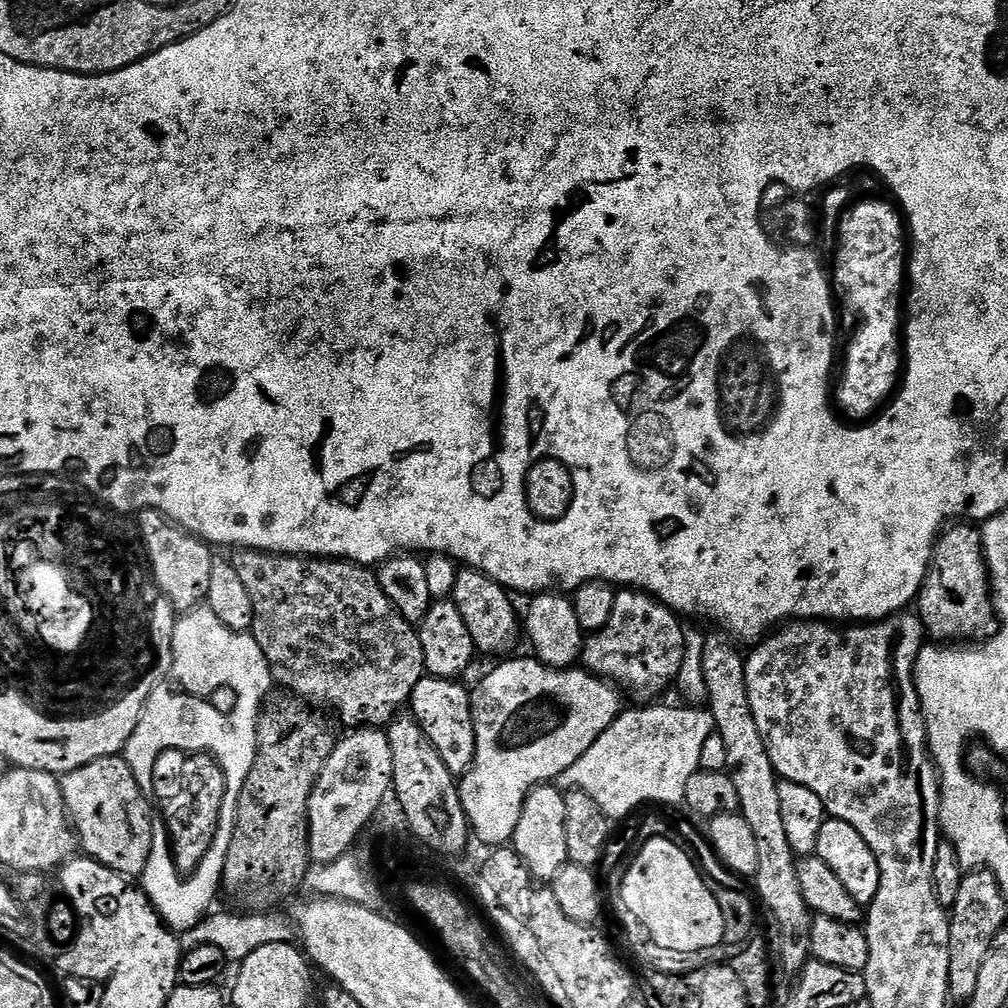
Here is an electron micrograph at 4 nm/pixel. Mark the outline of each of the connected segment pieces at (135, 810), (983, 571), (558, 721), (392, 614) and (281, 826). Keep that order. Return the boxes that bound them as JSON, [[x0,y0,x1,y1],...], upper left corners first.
[[59,755,152,878],[918,522,990,642],[459,658,622,846],[230,548,426,730],[223,703,338,910]]

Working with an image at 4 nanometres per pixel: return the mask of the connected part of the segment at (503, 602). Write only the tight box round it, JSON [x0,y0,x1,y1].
[450,567,522,658]

